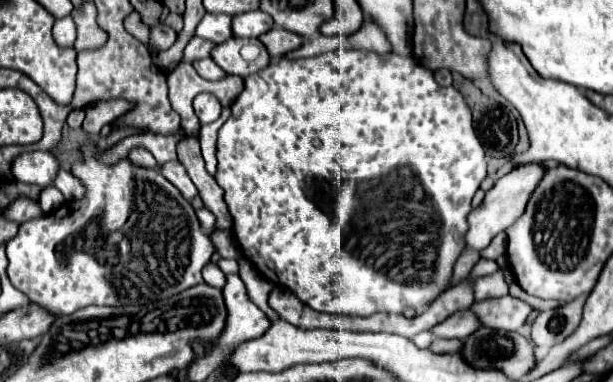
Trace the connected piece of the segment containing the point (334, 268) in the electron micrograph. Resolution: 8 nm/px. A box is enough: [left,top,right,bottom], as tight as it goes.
[215,49,487,317]

